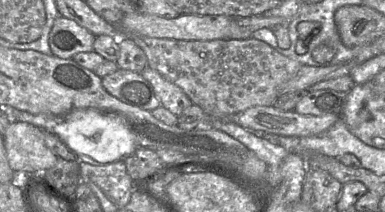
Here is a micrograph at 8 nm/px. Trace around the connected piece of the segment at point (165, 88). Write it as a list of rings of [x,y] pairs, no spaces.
[[[146,66],[141,73],[151,84],[160,101],[160,106],[170,110],[176,116],[181,115],[185,109],[193,105],[191,99],[180,87],[164,78],[156,70]]]

